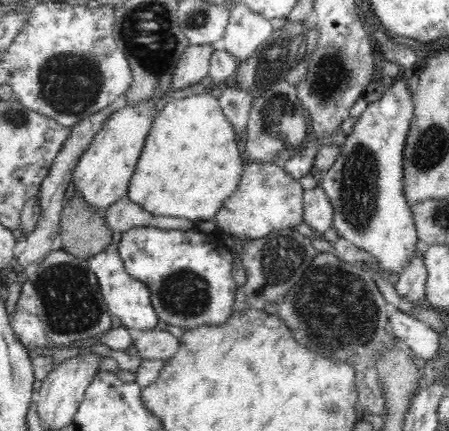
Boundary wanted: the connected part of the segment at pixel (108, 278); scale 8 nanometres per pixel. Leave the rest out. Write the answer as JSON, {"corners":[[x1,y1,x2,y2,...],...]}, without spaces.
{"corners":[[114,238,114,242,104,247,98,254,89,256,89,262,92,271,98,275,100,288,106,304,109,306,109,312,118,316,122,325,133,333,139,333,144,330,151,330,157,326,159,314,156,313,155,300,152,296,150,287,141,280,132,277,126,270,124,259,120,256,120,238]]}

